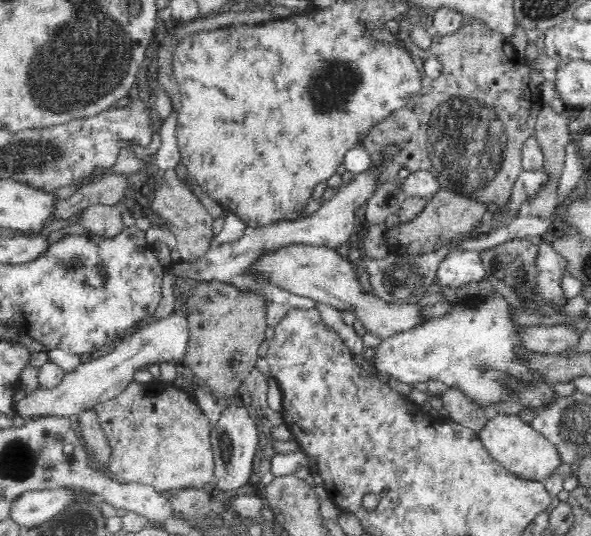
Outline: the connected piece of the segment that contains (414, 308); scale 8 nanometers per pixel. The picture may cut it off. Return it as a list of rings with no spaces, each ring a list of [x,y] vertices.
[[[291,242],[259,254],[249,265],[248,271],[260,275],[283,291],[311,298],[314,301],[329,304],[340,311],[351,311],[365,327],[365,331],[377,335],[382,340],[393,333],[411,329],[423,321],[421,309],[416,304],[387,304],[377,296],[363,291],[353,264],[336,250],[325,247]]]

